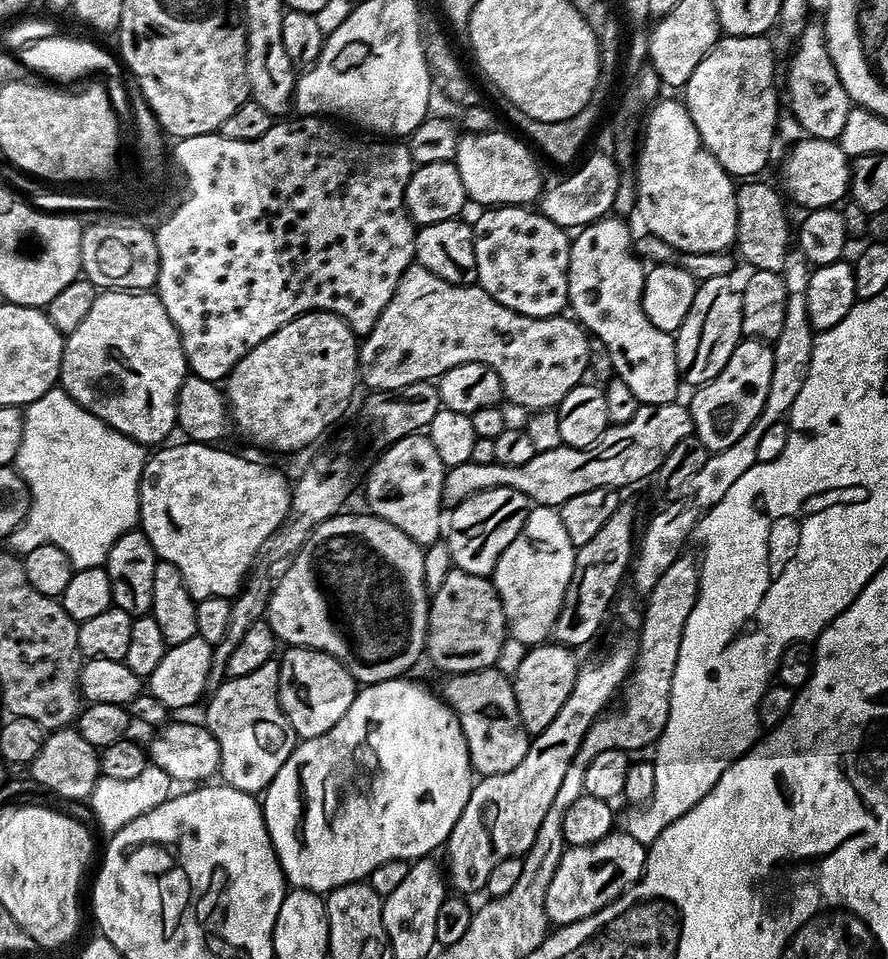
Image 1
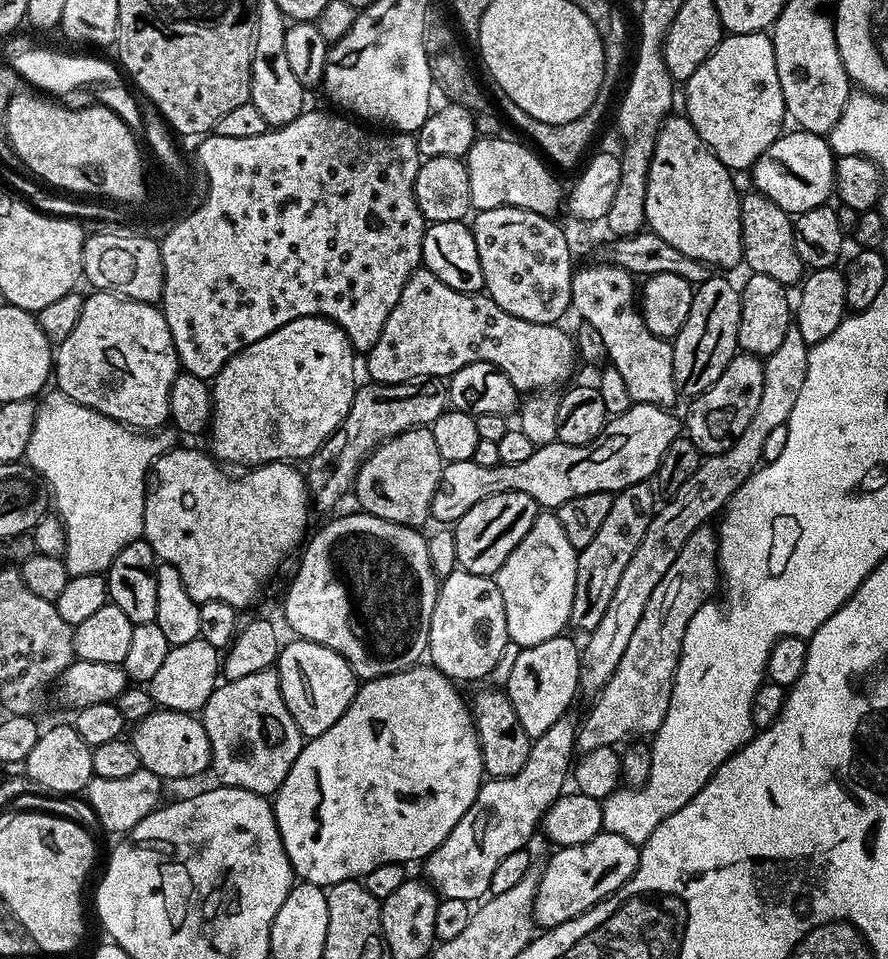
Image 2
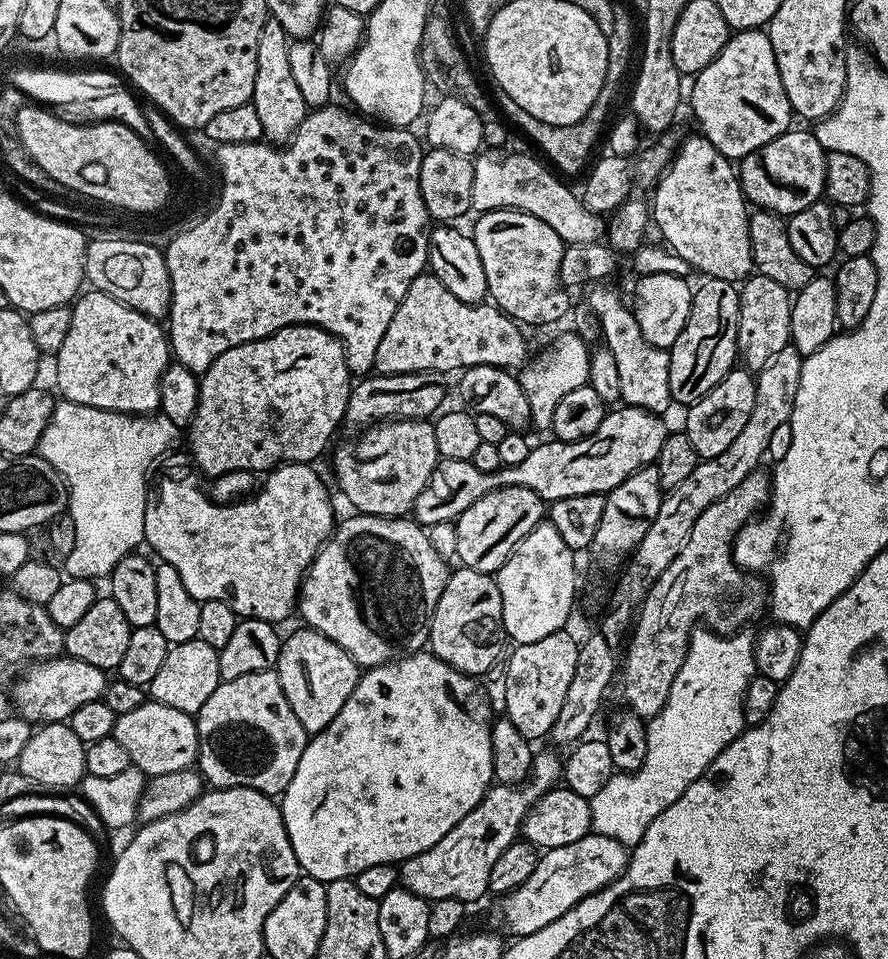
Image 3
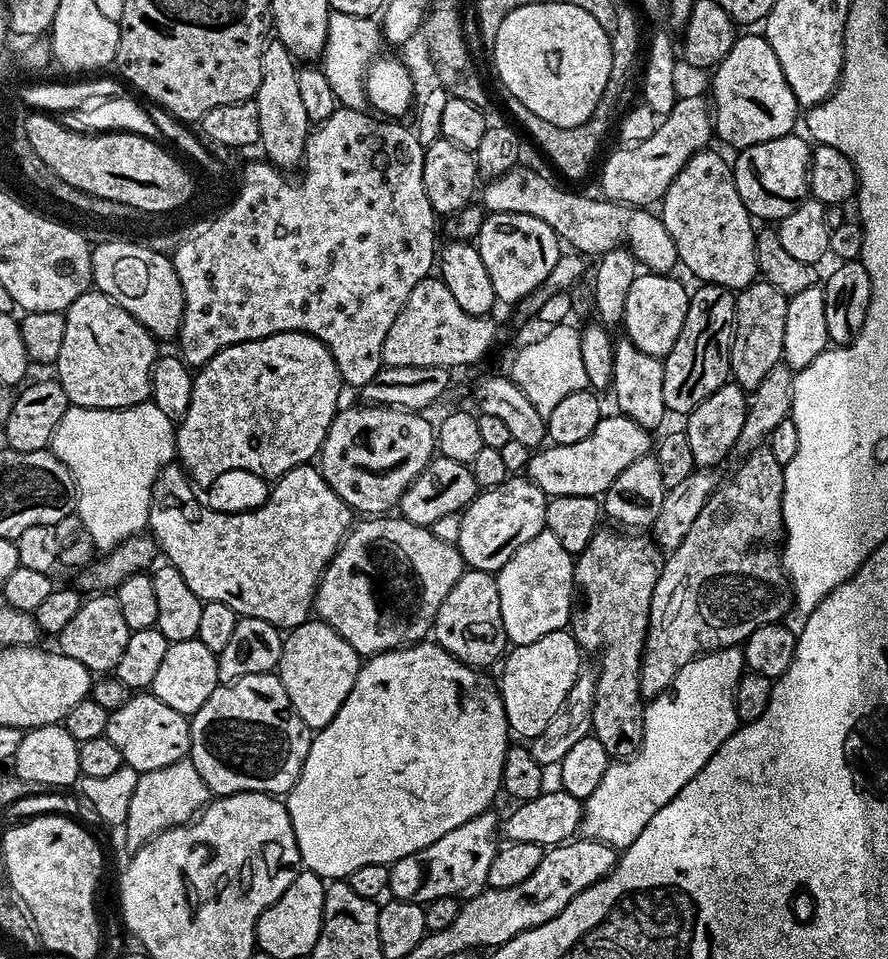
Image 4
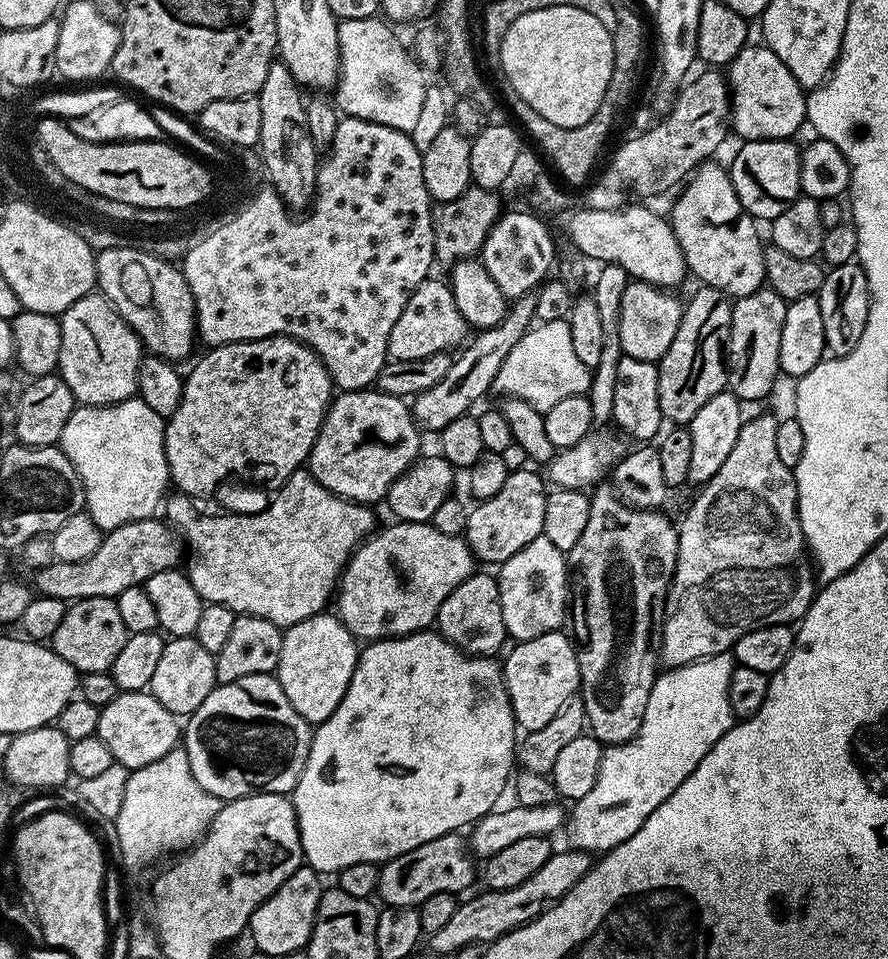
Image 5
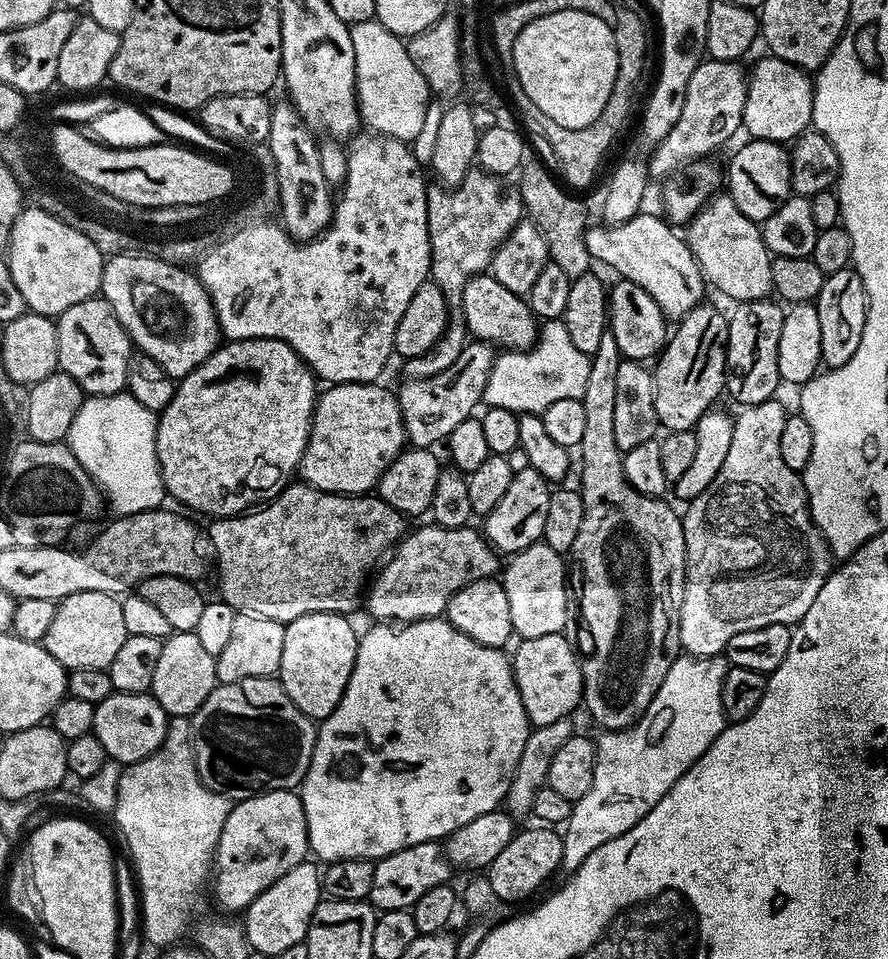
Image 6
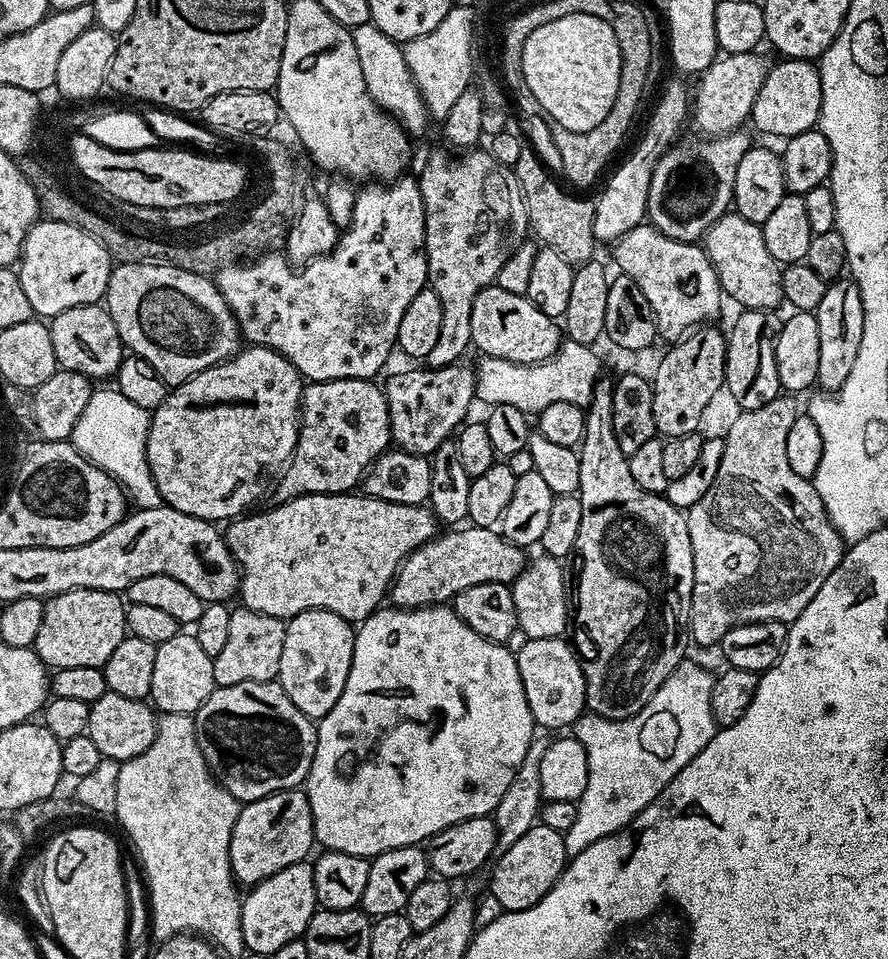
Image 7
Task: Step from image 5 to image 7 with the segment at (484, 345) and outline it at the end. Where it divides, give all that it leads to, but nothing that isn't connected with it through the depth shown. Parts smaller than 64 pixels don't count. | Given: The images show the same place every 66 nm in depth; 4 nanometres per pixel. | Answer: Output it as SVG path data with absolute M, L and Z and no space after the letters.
M457 362L441 368L412 366L405 372L396 372L383 385L384 397L390 414L391 443L401 452L412 452L415 456L431 457L469 419L468 411L476 400L476 370L471 363Z

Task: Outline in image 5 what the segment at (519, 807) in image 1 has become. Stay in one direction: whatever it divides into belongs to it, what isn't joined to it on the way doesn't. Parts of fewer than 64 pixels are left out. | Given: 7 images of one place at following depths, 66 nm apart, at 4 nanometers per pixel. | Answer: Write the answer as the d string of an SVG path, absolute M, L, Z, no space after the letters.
M451 832L442 838L434 838L430 842L418 846L406 854L402 854L398 858L385 860L380 868L380 877L378 878L378 886L376 887L379 899L384 899L383 903L389 908L419 909L420 904L426 902L426 898L430 898L434 894L442 894L443 892L451 892L453 894L467 893L469 891L467 888L471 886L472 879L475 876L477 879L478 868L477 865L476 868L472 865L474 857L470 851L469 841L465 837L463 840L462 837L463 835Z

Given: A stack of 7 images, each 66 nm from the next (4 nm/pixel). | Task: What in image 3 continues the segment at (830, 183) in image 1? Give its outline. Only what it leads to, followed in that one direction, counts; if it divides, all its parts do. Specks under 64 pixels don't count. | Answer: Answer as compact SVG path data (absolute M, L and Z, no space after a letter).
M786 131L766 142L766 146L746 154L738 164L740 188L744 191L745 201L757 209L777 212L785 218L817 203L824 196L826 182L826 149L818 142L815 131L796 131Z

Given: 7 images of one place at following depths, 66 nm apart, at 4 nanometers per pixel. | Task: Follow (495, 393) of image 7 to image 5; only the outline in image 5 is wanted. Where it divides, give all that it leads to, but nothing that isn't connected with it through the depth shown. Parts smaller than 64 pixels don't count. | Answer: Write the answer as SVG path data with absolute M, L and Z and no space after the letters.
M567 319L537 323L529 328L506 354L506 362L498 370L492 383L493 389L501 397L513 396L522 402L530 402L534 410L546 413L550 406L562 402L562 398L587 396L588 387L592 385L592 369L578 359L573 344L570 342L570 326Z

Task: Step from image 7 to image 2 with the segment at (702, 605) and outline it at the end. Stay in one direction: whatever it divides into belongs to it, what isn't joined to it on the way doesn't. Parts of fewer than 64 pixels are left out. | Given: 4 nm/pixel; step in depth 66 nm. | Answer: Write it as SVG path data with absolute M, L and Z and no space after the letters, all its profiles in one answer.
M705 526L690 534L686 546L682 546L678 558L674 558L674 566L666 570L666 578L654 586L654 594L650 594L650 602L646 602L646 610L642 618L638 618L634 634L630 634L630 646L626 646L618 670L614 670L606 686L593 699L597 700L585 714L584 721L579 721L577 753L620 746L633 738L651 738L662 726L666 710L670 710L686 626L697 610L715 597L712 595L716 592L716 583L719 585L722 580L716 559L718 536L710 529Z

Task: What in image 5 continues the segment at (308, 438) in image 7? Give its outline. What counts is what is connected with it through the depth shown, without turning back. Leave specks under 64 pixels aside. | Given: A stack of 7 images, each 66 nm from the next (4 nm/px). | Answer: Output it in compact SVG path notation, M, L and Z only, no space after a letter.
M379 390L341 391L328 406L306 468L335 496L376 506L387 497L393 482L421 455L420 435L412 409L401 397Z

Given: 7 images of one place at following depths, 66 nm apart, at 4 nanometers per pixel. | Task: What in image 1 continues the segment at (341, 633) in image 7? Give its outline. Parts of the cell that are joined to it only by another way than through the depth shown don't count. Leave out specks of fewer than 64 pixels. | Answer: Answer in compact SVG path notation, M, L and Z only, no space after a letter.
M289 647L284 657L279 657L280 705L296 732L297 737L307 738L326 734L354 702L358 682L330 654L319 652L317 648Z

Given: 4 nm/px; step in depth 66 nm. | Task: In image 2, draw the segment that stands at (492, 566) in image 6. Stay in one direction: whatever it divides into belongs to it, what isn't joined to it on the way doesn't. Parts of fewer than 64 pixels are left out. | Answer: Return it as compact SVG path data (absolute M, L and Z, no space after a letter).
M356 510L353 516L340 516L337 520L329 522L325 528L320 528L311 533L310 539L303 545L304 557L288 584L288 593L284 596L284 620L293 628L295 635L302 640L318 642L346 658L346 662L354 670L354 674L361 681L373 680L379 676L389 676L395 672L401 672L404 668L411 668L417 663L419 656L423 657L428 650L428 635L430 634L430 614L434 614L434 602L436 601L436 589L438 581L434 570L430 566L430 554L428 542L419 527L410 524L390 522L386 518L372 516L366 511Z

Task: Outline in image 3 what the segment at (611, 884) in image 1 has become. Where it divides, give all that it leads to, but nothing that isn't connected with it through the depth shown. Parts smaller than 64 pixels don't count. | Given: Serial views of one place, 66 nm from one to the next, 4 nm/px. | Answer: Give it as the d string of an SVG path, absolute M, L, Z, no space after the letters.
M595 834L578 838L578 842L570 842L570 846L547 849L537 859L534 874L530 874L530 878L526 878L526 882L522 882L522 886L518 886L512 892L503 893L497 899L500 901L492 908L492 916L496 919L497 924L495 927L509 937L519 938L542 930L542 926L550 926L550 922L558 922L558 918L562 918L562 914L566 914L566 910L578 906L578 902L582 902L582 898L590 898L590 894L614 883L627 868L629 855L629 849L625 845L619 844L614 838Z

